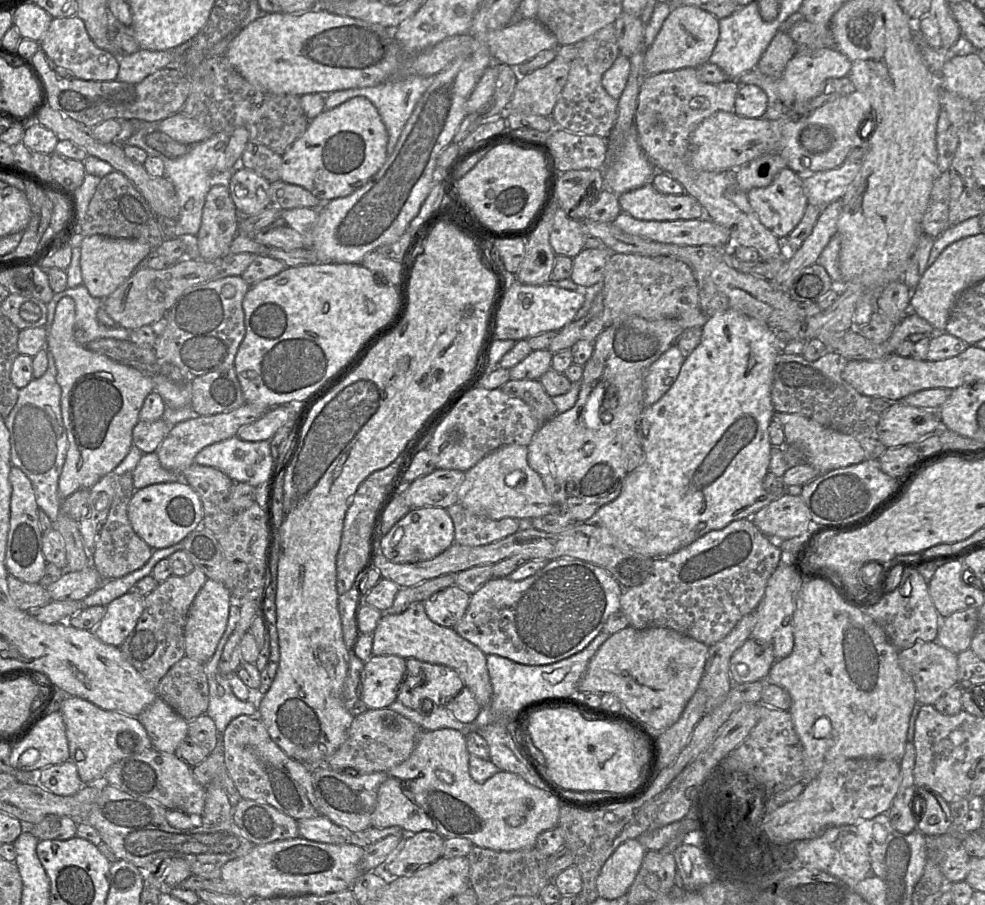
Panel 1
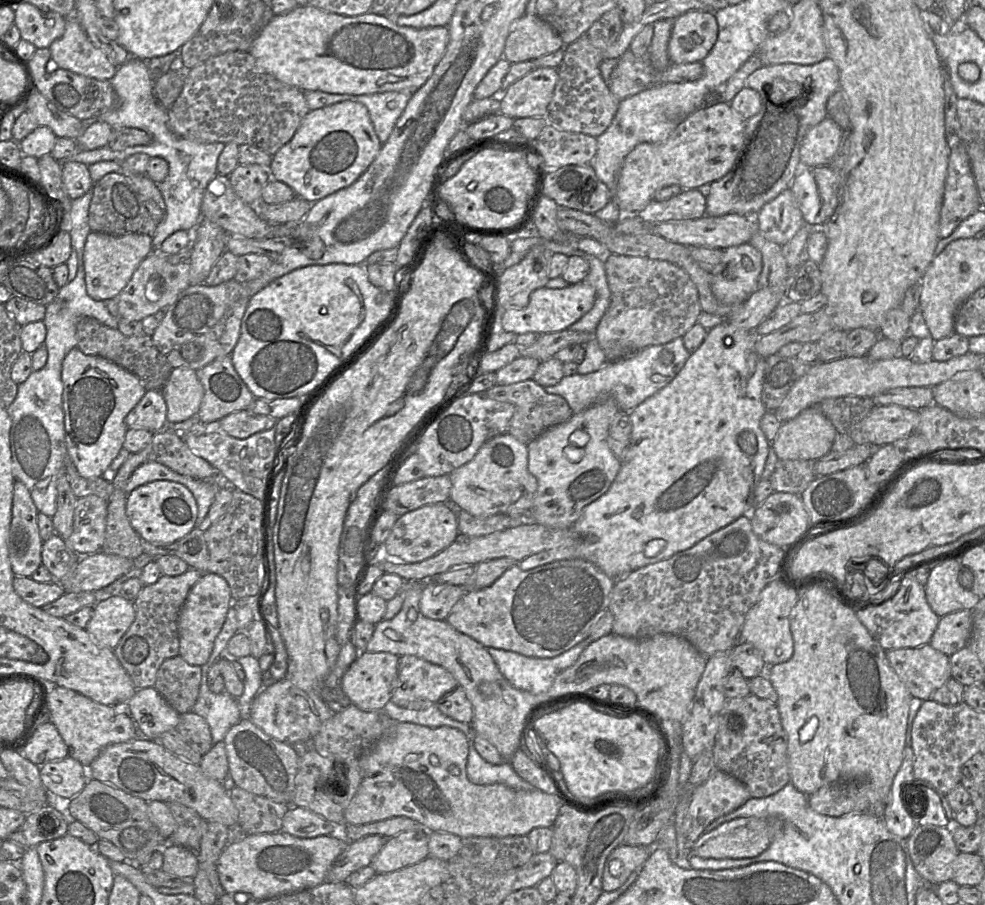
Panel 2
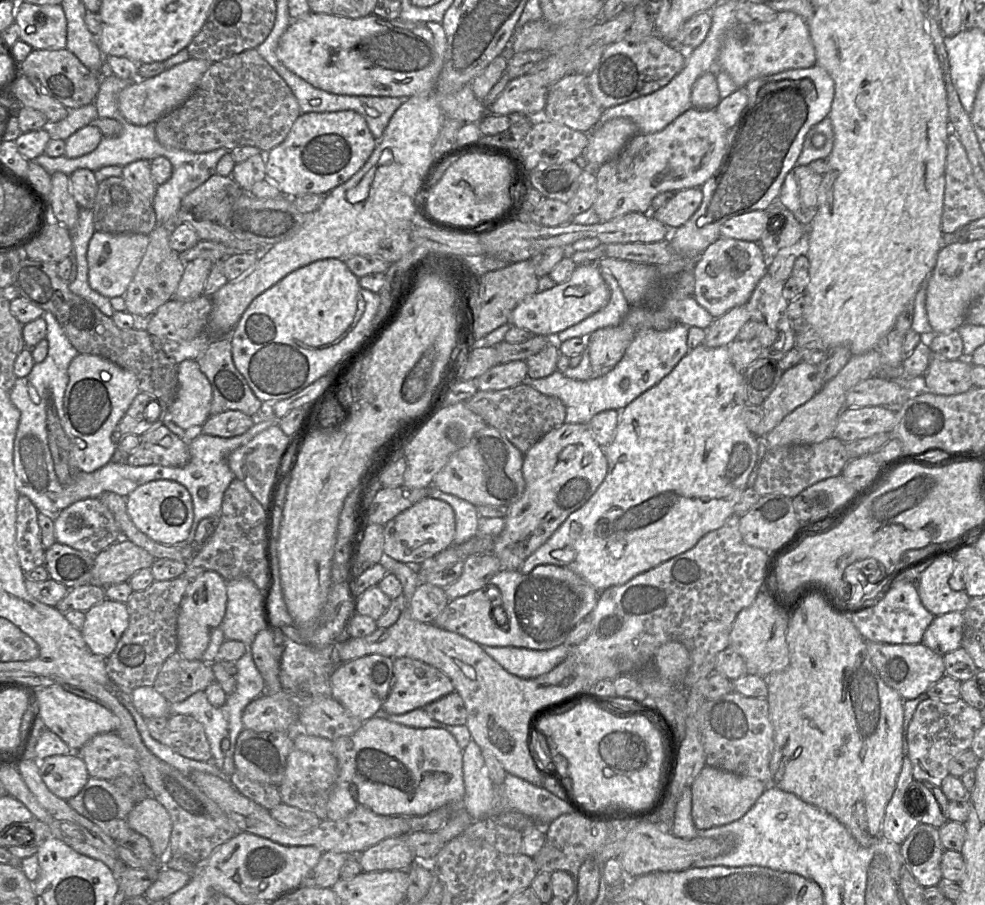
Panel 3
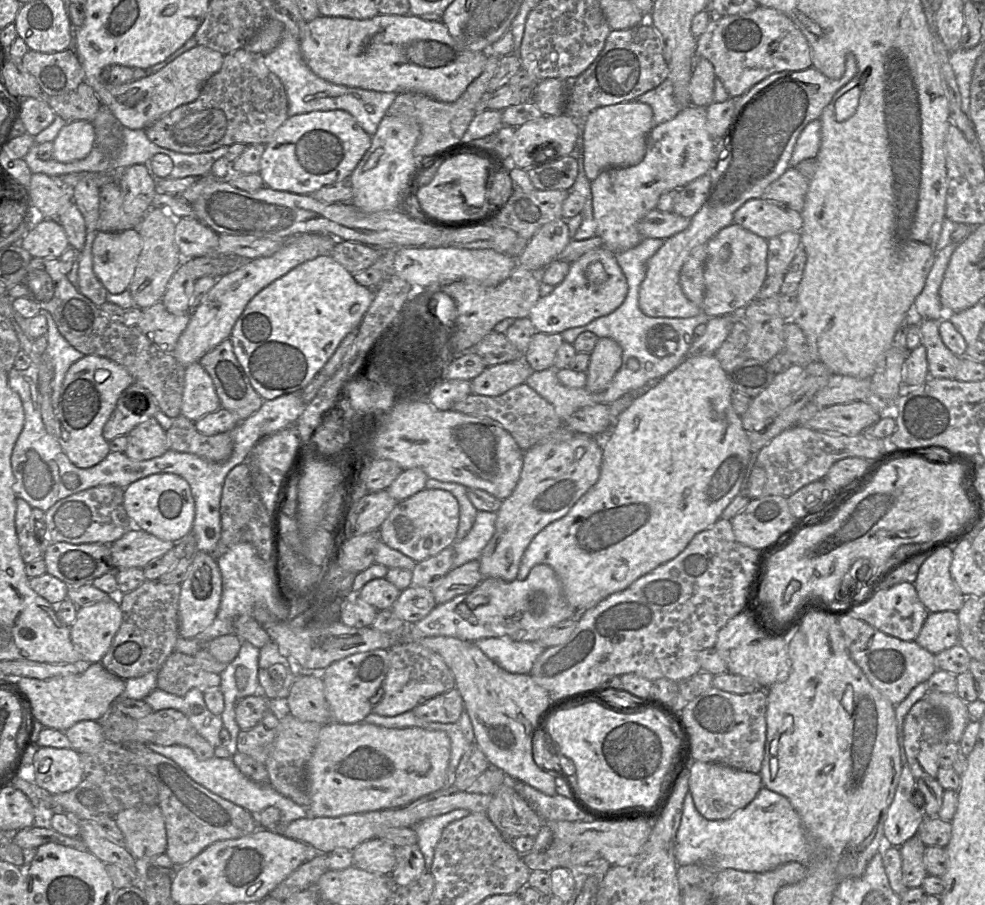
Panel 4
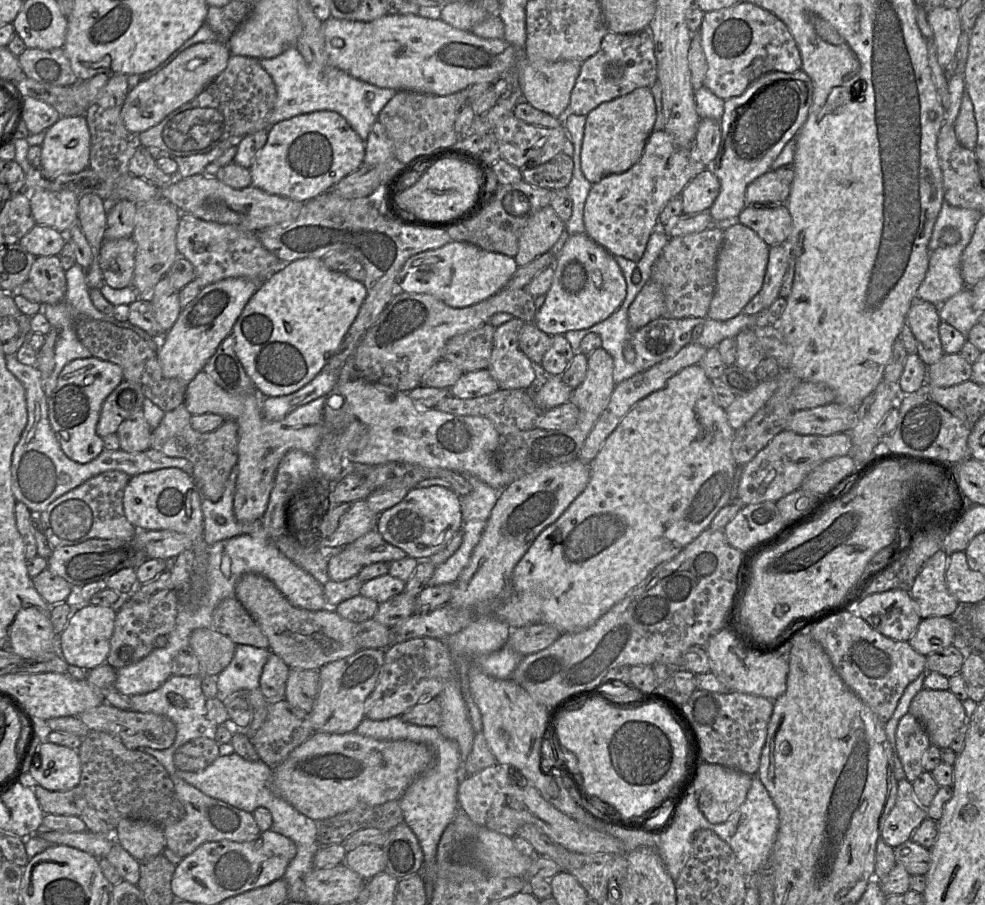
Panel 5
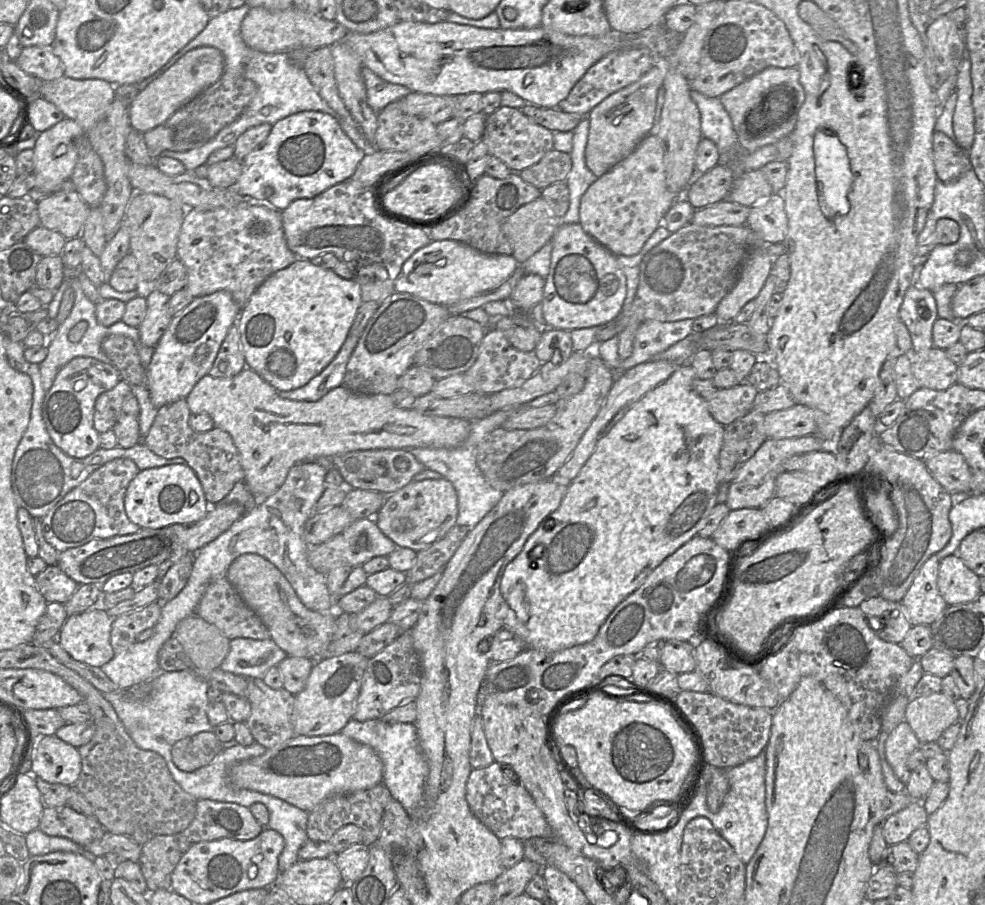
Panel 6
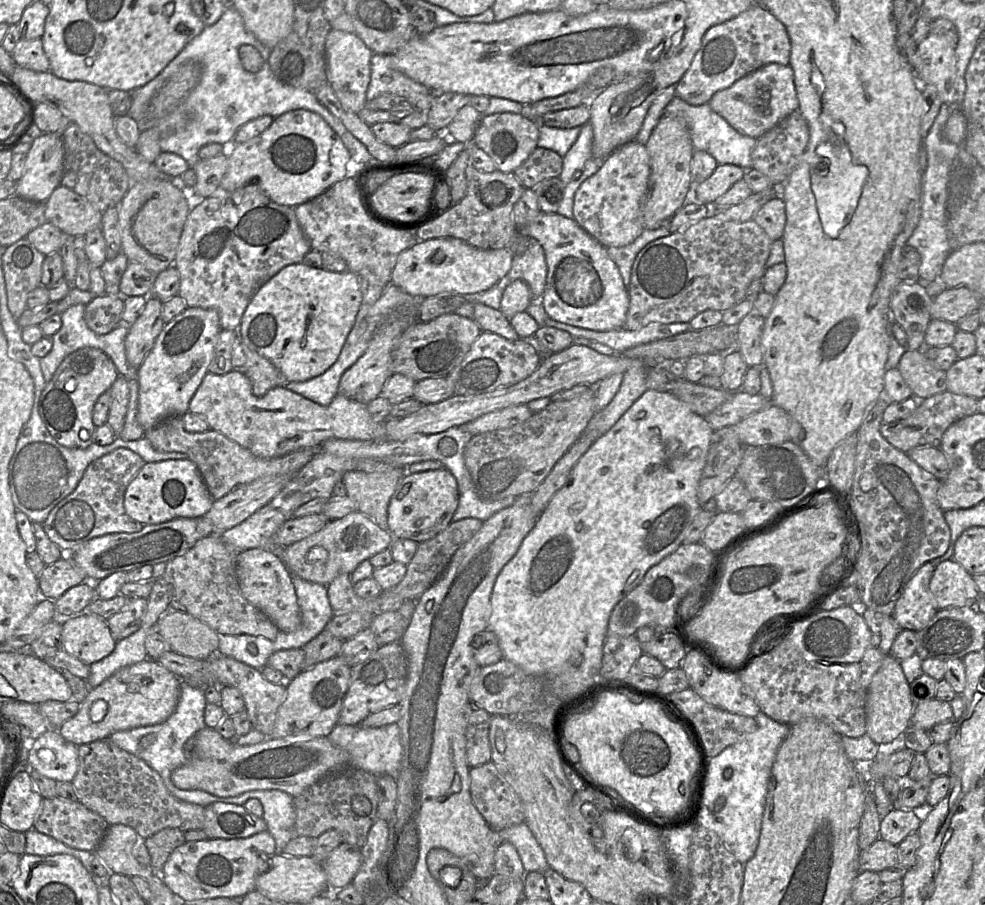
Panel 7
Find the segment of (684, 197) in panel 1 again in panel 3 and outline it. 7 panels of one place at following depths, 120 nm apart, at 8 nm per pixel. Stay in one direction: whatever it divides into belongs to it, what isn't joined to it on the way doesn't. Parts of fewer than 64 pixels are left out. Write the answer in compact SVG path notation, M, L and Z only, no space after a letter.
M692 187L679 190L662 207L650 213L655 219L673 230L690 219L699 208L702 199L702 188Z

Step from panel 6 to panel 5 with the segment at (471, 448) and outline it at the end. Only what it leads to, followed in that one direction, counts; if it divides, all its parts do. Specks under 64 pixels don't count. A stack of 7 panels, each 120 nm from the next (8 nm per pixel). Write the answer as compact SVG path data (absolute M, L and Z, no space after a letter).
M463 476L472 485L472 491L460 497L463 524L472 520L487 521L500 491L475 477Z

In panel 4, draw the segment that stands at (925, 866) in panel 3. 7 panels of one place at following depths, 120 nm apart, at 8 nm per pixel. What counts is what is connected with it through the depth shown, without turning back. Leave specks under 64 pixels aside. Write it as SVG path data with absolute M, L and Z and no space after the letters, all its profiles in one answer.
M917 834L900 847L903 883L907 888L921 887L928 875L923 861L925 848Z

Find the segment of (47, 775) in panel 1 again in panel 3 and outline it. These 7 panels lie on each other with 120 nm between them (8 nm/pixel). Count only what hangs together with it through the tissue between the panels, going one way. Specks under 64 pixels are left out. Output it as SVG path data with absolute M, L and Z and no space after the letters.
M77 752L40 760L39 774L47 788L64 800L77 795L90 778L85 762Z

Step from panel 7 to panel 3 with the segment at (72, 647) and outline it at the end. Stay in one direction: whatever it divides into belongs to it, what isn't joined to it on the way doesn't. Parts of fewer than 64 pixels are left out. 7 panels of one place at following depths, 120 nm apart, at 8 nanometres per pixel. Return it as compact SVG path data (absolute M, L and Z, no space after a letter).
M105 598L85 612L80 632L90 651L107 659L126 630L128 619L125 603Z

